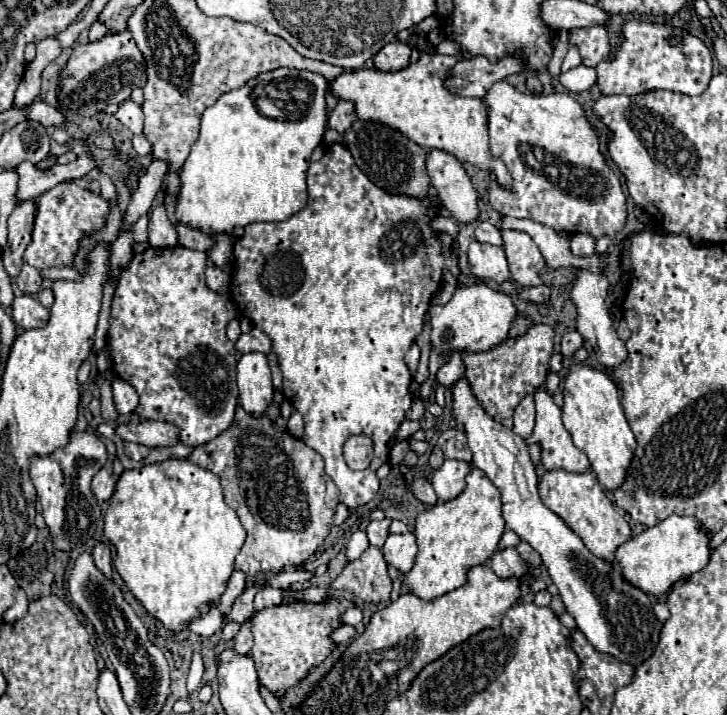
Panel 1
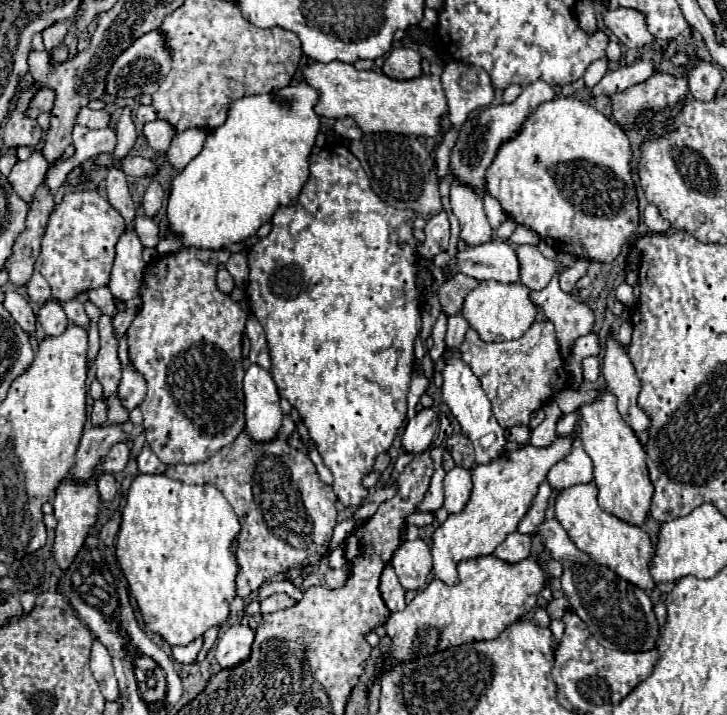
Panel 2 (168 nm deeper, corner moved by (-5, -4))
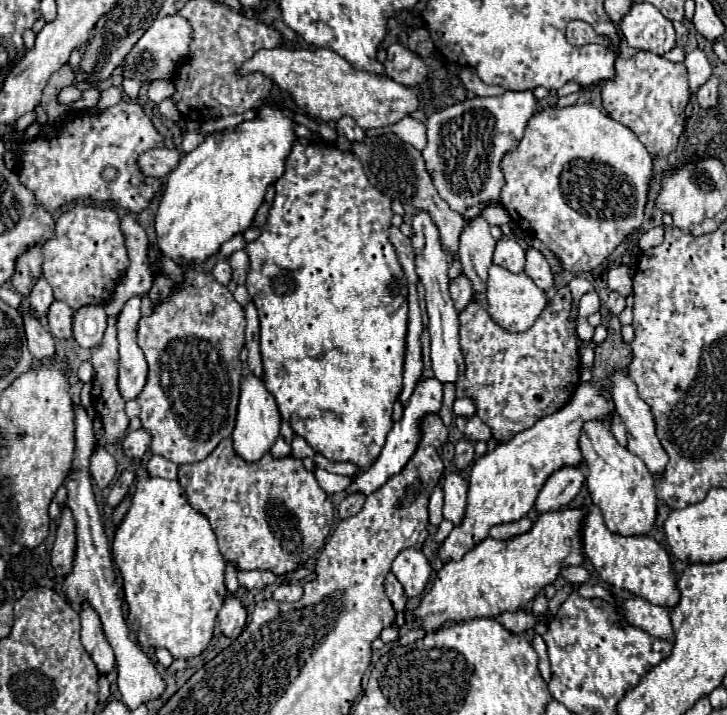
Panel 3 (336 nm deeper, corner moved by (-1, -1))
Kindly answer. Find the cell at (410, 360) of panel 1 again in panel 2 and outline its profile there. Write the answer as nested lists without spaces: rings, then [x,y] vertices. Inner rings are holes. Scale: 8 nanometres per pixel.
[[[416,364],[414,370],[412,370],[410,392],[408,392],[408,406],[410,406],[410,410],[408,410],[408,418],[414,418],[414,416],[416,416],[416,404],[418,404],[420,396],[428,390],[428,386],[430,386],[430,380],[422,374],[420,364]]]

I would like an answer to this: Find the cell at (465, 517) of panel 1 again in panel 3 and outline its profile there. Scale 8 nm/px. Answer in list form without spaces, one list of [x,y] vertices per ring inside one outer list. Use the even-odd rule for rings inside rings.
[[[592,381],[578,385],[574,397],[556,413],[538,419],[530,429],[520,431],[508,443],[500,443],[494,451],[476,459],[470,471],[468,505],[462,525],[446,537],[440,547],[442,561],[462,559],[476,543],[488,537],[492,525],[504,521],[518,521],[526,517],[534,507],[534,501],[546,483],[546,479],[562,467],[582,467],[584,457],[578,447],[582,425],[588,421],[606,421],[614,411],[614,401],[608,397],[608,389]]]

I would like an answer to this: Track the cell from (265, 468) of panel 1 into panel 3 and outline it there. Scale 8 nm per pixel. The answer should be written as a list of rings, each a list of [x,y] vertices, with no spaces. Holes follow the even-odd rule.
[[[230,439],[220,441],[204,461],[180,465],[178,483],[192,509],[210,521],[222,557],[236,569],[264,569],[274,575],[296,571],[324,547],[334,525],[332,501],[300,459],[274,459],[266,453],[262,461],[248,465],[232,451]]]

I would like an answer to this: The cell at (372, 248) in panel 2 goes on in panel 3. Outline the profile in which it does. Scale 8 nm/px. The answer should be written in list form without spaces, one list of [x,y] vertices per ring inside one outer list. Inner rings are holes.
[[[296,141],[286,159],[284,175],[274,185],[276,185],[276,199],[268,213],[266,225],[262,227],[260,237],[244,247],[252,257],[246,287],[260,313],[260,349],[262,349],[262,365],[264,365],[262,381],[266,389],[274,395],[282,419],[288,421],[294,433],[304,437],[306,443],[316,453],[322,453],[330,461],[350,461],[360,469],[366,469],[378,459],[384,447],[384,439],[392,429],[392,405],[396,403],[402,391],[402,367],[404,367],[404,353],[406,353],[408,289],[406,289],[404,271],[388,239],[388,227],[394,215],[390,209],[390,199],[368,183],[368,177],[354,153],[338,151],[328,143],[302,145]]]

